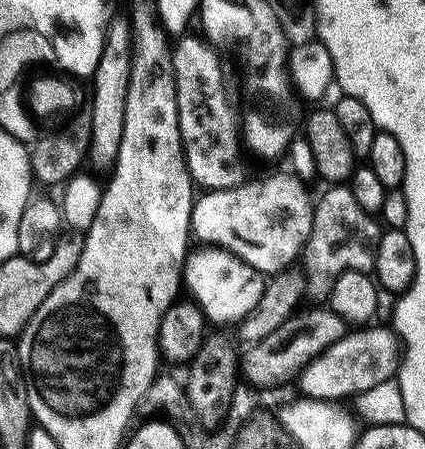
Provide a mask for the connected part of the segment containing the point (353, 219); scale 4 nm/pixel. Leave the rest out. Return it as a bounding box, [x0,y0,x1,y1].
[305,184,381,283]

